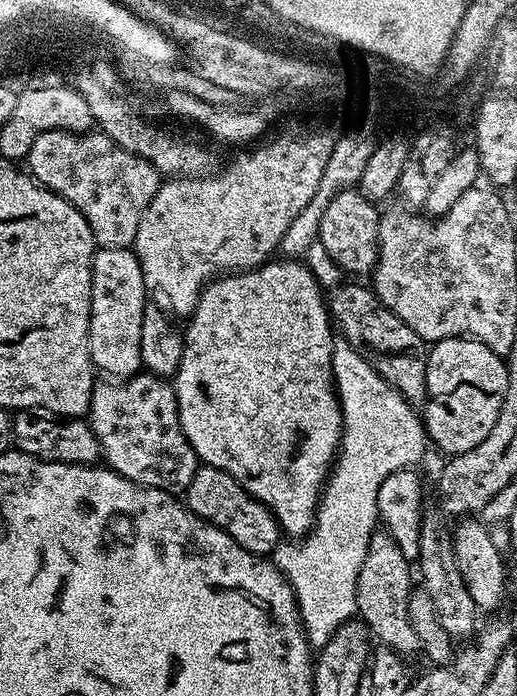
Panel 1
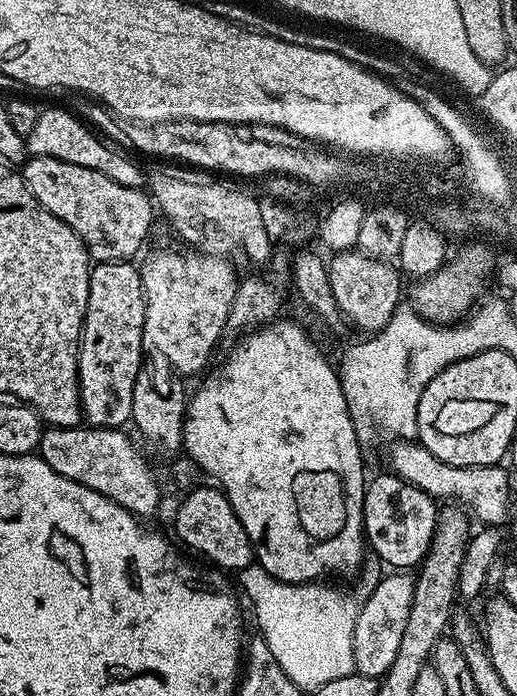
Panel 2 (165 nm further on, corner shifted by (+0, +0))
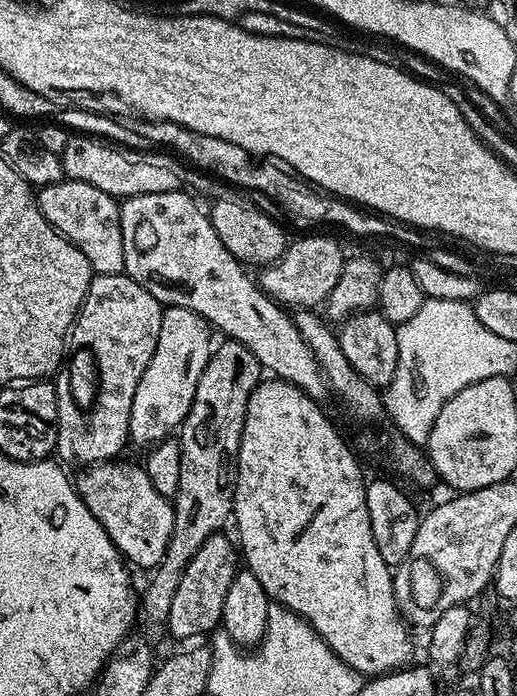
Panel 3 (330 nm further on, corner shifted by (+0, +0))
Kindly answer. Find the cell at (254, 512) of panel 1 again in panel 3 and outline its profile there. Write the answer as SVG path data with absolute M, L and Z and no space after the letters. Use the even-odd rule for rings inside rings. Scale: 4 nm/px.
M217 534L206 538L198 549L198 554L190 558L190 566L186 566L186 574L182 574L182 582L178 582L178 594L174 594L174 602L170 602L167 635L177 636L180 640L188 640L191 636L200 636L219 625L222 618L222 602L226 602L226 590L230 590L230 582L234 582L238 571L238 548L224 537Z

